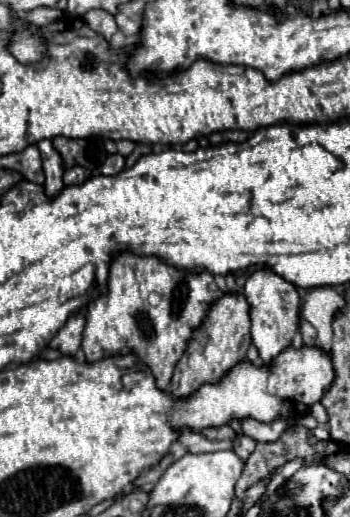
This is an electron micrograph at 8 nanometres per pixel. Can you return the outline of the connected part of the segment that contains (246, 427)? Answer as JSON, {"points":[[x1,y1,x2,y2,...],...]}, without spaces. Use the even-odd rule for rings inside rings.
{"points":[[282,416,278,420,272,420,270,424,266,422,258,422,258,420,242,420,242,434,254,438,256,442,276,442,280,438,280,434,286,430,286,426,294,424,296,420,282,420]]}

